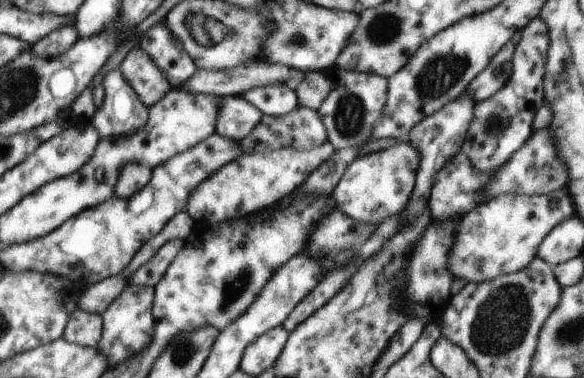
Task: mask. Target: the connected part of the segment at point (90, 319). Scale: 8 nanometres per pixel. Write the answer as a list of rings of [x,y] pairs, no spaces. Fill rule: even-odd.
[[[74,310],[68,318],[63,333],[66,341],[84,346],[98,347],[103,334],[103,317],[82,310]]]

